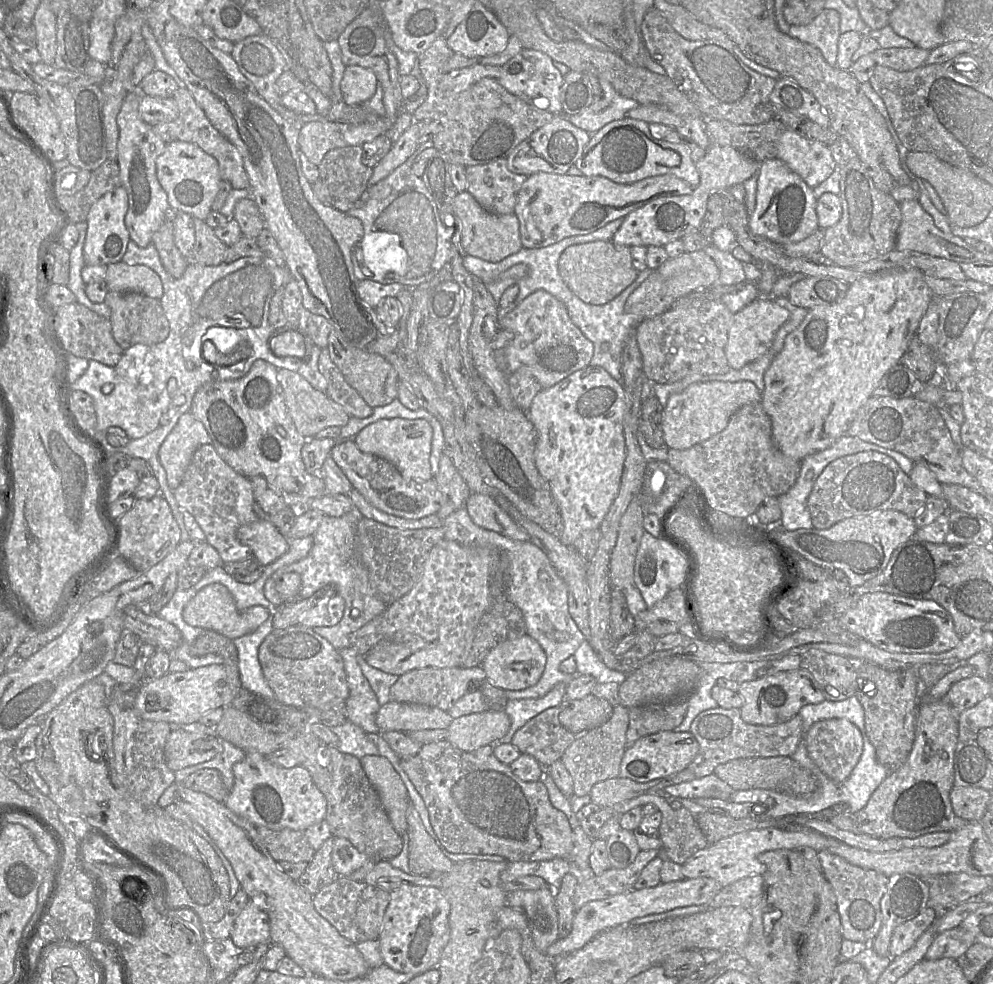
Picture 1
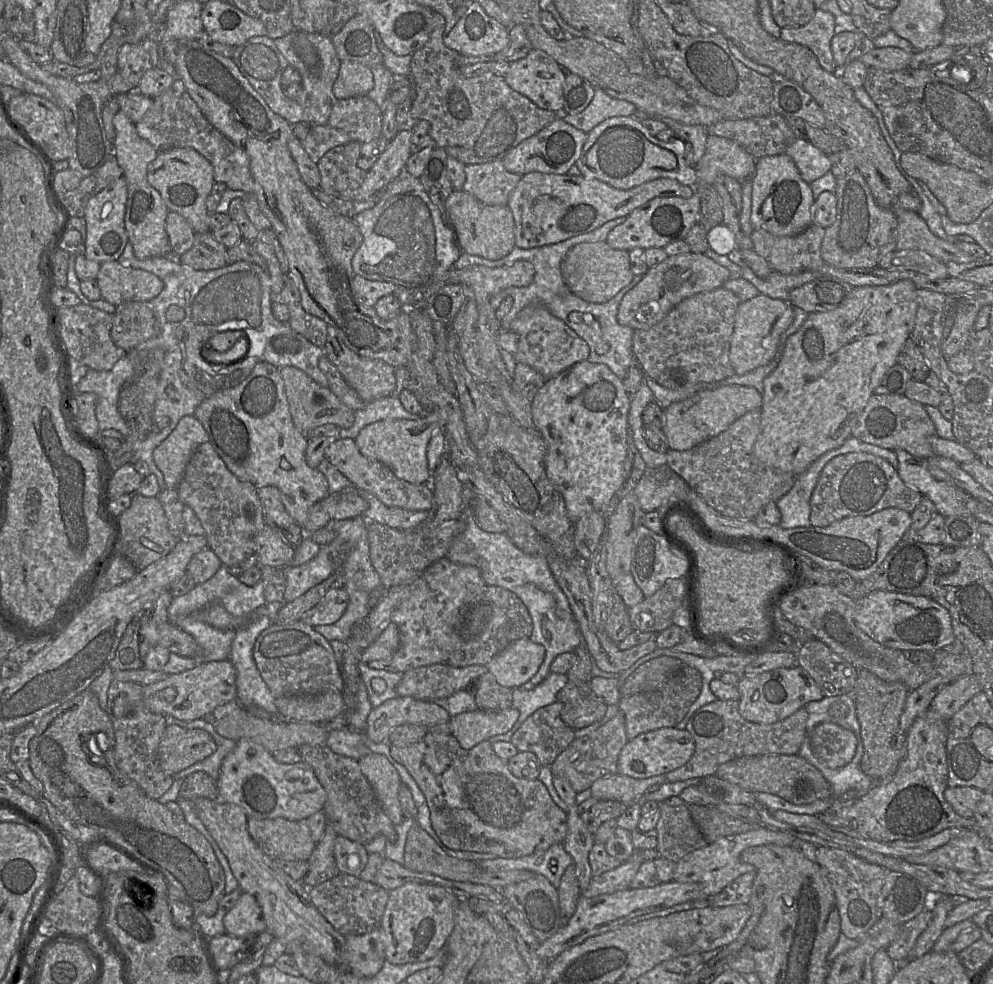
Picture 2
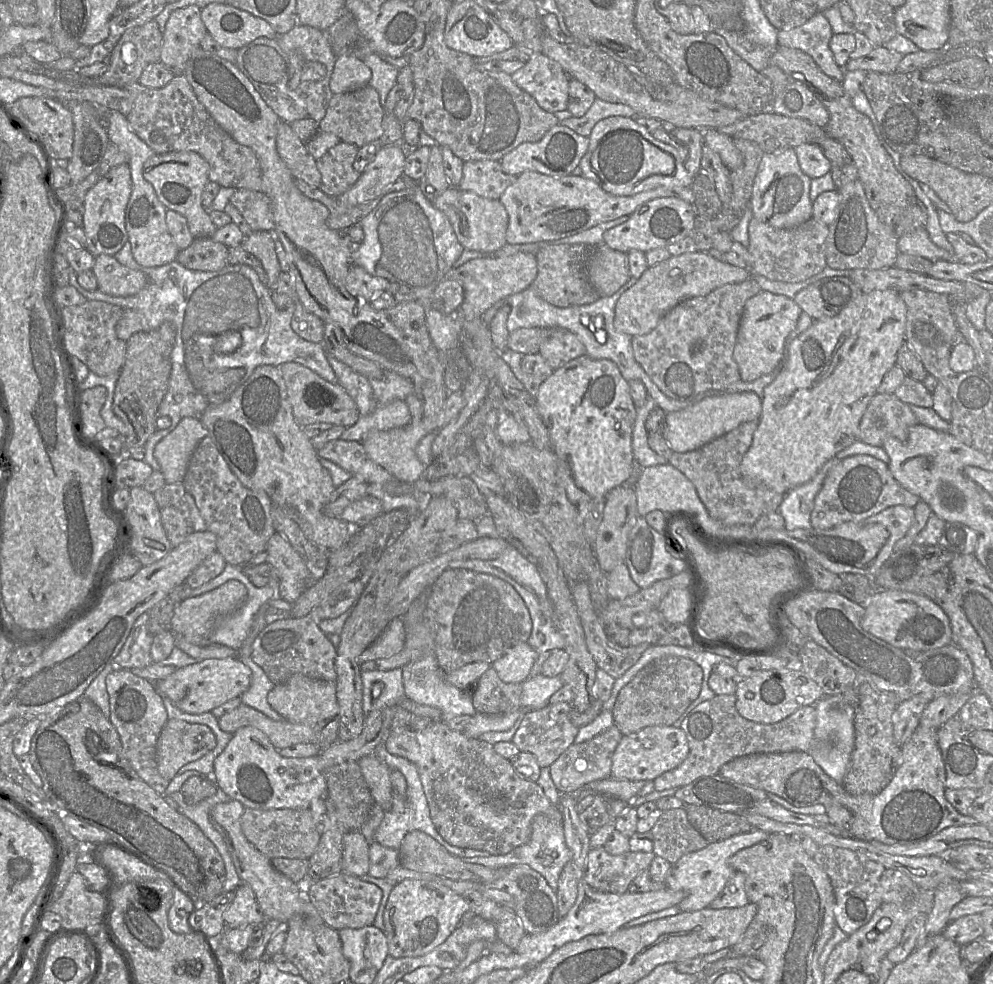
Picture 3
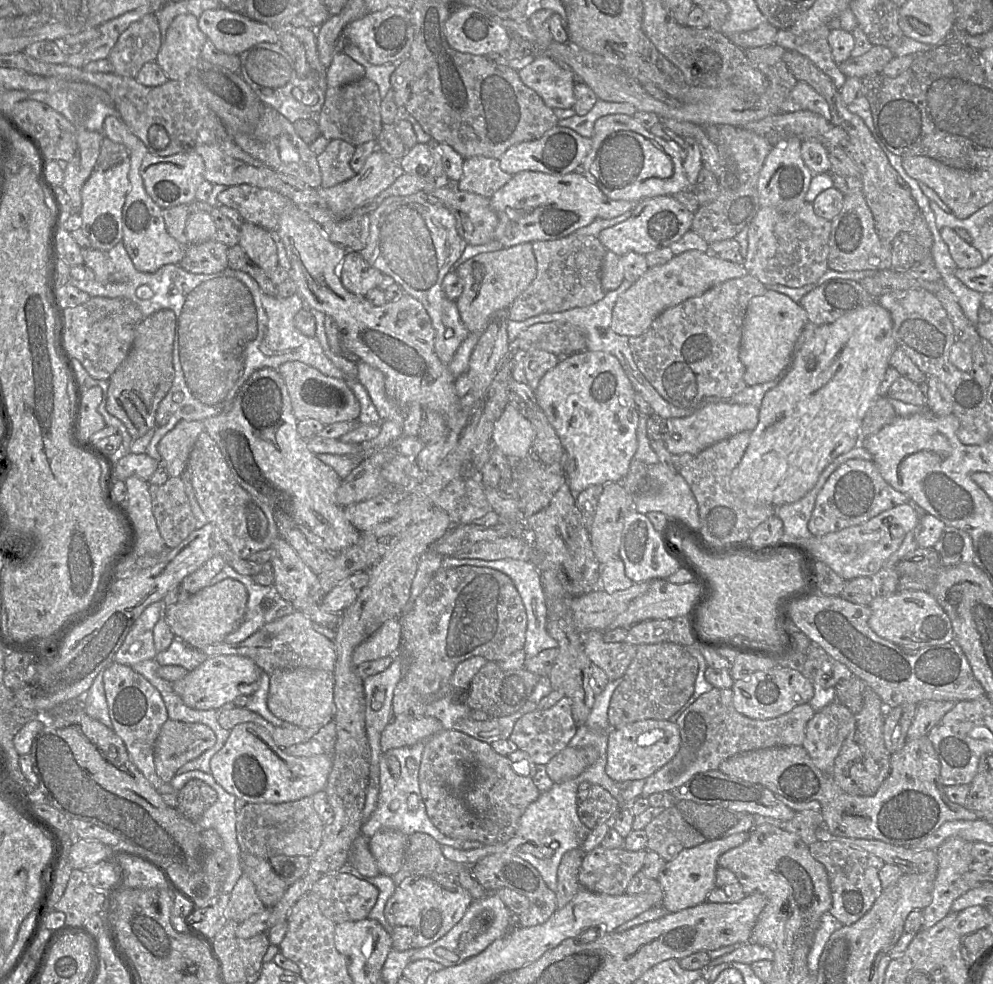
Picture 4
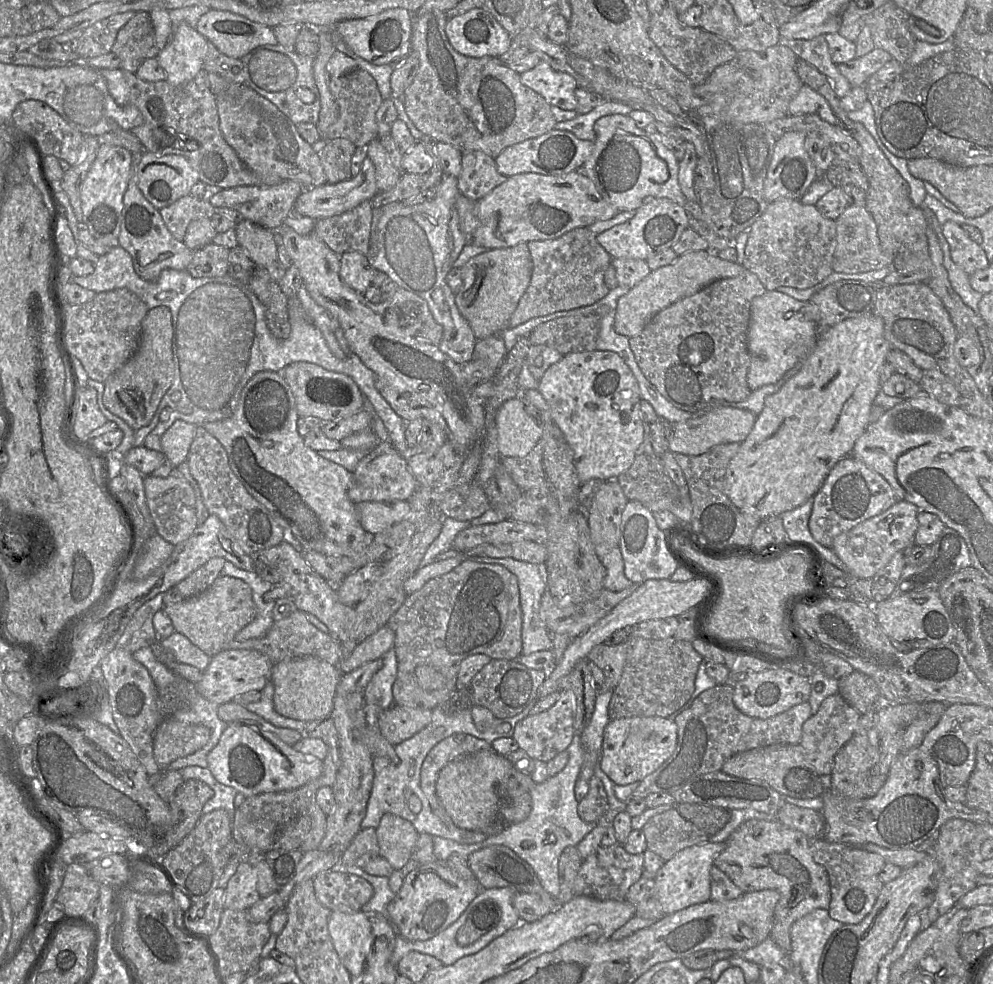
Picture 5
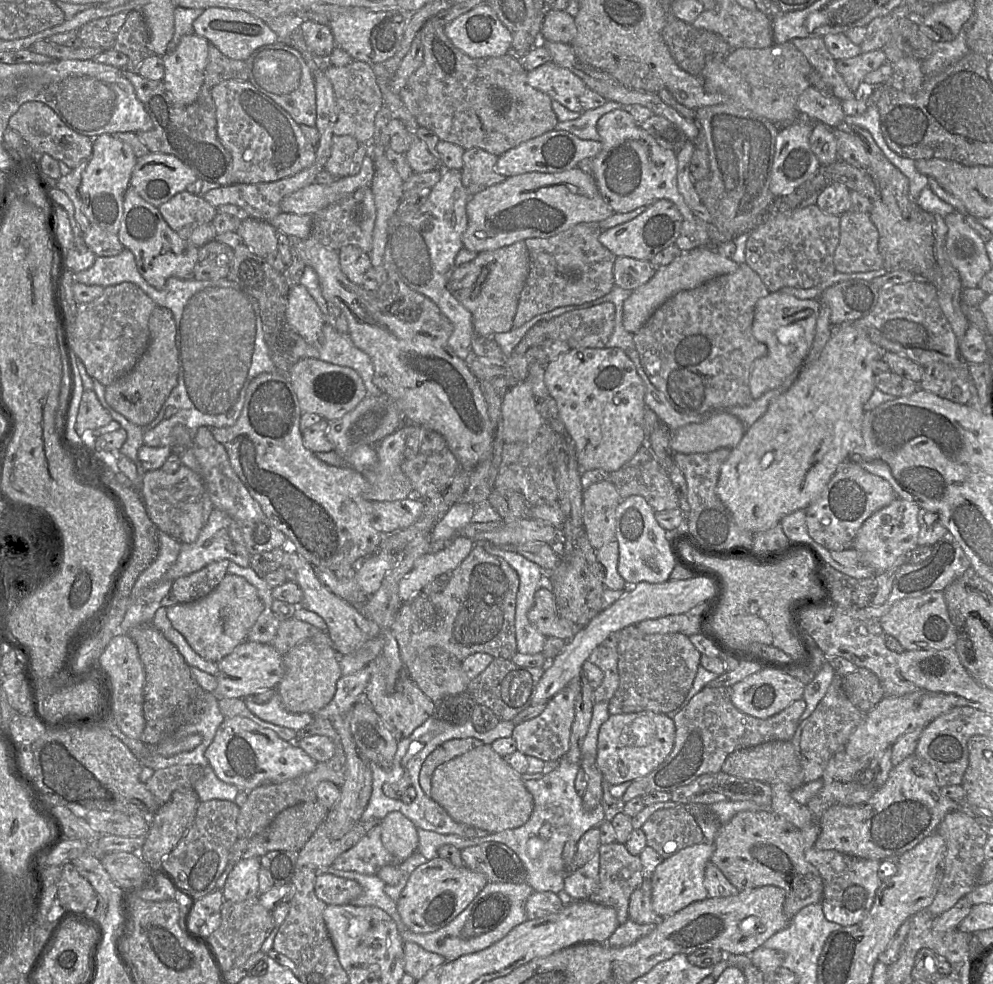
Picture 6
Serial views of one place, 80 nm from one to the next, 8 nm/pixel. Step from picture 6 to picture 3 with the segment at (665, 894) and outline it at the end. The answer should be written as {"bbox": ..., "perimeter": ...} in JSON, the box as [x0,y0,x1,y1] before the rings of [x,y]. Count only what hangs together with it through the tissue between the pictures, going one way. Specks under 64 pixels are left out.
{"bbox":[664,829,768,912],"perimeter":[[[752,829],[747,833],[709,843],[703,849],[688,853],[672,864],[664,883],[671,890],[685,893],[684,899],[678,904],[681,912],[710,907],[710,903],[722,892],[728,880],[736,872],[729,865],[729,858],[738,851],[765,840],[768,835],[765,831]]]}

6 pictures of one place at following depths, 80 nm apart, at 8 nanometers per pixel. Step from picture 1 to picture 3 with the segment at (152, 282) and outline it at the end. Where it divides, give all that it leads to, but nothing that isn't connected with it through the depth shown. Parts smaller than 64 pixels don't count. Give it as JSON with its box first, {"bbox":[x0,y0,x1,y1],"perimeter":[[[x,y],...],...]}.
{"bbox":[91,254,148,296],"perimeter":[[[107,254],[95,257],[91,271],[96,276],[98,289],[111,296],[133,296],[148,283],[147,276],[142,271],[128,268]]]}

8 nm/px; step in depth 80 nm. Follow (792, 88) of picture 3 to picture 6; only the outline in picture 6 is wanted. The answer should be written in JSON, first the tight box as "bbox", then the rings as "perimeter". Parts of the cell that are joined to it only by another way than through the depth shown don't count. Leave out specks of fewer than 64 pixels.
{"bbox":[796,87,844,129],"perimeter":[[[813,87],[801,93],[796,108],[807,121],[822,123],[831,129],[836,129],[844,121],[841,101],[834,96],[825,96]]]}

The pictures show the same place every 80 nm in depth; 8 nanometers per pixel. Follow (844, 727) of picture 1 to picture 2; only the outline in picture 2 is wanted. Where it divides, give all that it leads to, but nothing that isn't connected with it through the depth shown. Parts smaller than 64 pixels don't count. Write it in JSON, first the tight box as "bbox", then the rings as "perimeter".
{"bbox":[811,722,857,769],"perimeter":[[[823,722],[811,734],[814,755],[832,769],[842,768],[853,759],[857,738],[855,734],[837,724]]]}

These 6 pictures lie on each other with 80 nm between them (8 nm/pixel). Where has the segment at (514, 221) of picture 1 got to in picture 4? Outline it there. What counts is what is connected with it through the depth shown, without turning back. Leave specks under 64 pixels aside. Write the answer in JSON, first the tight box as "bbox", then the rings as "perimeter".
{"bbox":[425,184,498,245],"perimeter":[[[456,184],[425,194],[425,198],[430,204],[443,206],[454,215],[457,232],[467,244],[482,245],[494,240],[498,217],[488,198],[460,191]]]}

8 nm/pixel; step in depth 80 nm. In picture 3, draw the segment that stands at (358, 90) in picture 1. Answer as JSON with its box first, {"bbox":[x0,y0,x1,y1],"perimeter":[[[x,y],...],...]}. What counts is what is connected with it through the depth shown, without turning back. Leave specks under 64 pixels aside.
{"bbox":[329,56,370,94],"perimeter":[[[339,56],[336,59],[329,87],[333,94],[341,94],[369,85],[370,68],[353,56]]]}

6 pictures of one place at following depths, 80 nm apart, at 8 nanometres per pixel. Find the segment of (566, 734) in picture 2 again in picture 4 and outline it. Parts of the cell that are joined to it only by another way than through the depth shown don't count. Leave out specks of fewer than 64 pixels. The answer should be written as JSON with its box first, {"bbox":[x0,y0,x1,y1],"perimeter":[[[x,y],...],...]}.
{"bbox":[509,696,578,765],"perimeter":[[[564,696],[548,709],[536,709],[525,714],[515,724],[509,739],[516,744],[519,750],[526,752],[535,764],[546,765],[555,755],[568,746],[577,729],[578,725],[572,716],[570,700]]]}

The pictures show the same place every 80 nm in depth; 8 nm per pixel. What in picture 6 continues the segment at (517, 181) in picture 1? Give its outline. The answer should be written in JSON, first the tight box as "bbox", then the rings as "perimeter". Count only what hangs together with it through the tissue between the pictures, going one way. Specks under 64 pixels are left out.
{"bbox":[461,149,506,196],"perimeter":[[[467,149],[462,159],[461,180],[470,196],[506,179],[495,172],[497,156],[485,150]]]}

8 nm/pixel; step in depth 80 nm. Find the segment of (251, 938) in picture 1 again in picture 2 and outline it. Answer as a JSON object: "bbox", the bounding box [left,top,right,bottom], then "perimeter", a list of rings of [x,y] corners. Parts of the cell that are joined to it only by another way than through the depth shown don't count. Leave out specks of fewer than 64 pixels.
{"bbox":[223,892,266,938],"perimeter":[[[243,892],[234,907],[226,913],[223,924],[227,934],[239,938],[266,930],[256,898],[247,892]]]}

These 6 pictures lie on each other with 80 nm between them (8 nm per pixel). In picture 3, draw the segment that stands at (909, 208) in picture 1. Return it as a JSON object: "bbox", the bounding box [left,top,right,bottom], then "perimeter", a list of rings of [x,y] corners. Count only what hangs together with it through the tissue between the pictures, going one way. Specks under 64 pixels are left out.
{"bbox":[898,228,954,262],"perimeter":[[[918,228],[898,238],[899,253],[916,255],[932,262],[953,261],[954,254],[936,246],[930,239],[926,228]]]}

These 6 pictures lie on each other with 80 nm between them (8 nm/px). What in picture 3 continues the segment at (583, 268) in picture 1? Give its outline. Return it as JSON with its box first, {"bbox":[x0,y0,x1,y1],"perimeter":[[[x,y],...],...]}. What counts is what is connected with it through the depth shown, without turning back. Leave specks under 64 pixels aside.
{"bbox":[586,243,631,297],"perimeter":[[[605,243],[591,245],[587,248],[586,261],[587,278],[600,297],[608,297],[616,293],[631,278],[628,255],[611,249]]]}

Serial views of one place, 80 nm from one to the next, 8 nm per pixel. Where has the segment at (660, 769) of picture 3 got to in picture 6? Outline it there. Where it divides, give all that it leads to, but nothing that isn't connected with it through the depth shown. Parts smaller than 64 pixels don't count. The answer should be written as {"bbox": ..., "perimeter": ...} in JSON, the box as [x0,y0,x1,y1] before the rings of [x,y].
{"bbox":[596,711,675,785],"perimeter":[[[642,711],[610,715],[599,730],[596,765],[603,779],[619,785],[648,775],[671,753],[675,740],[675,724],[666,714]]]}

